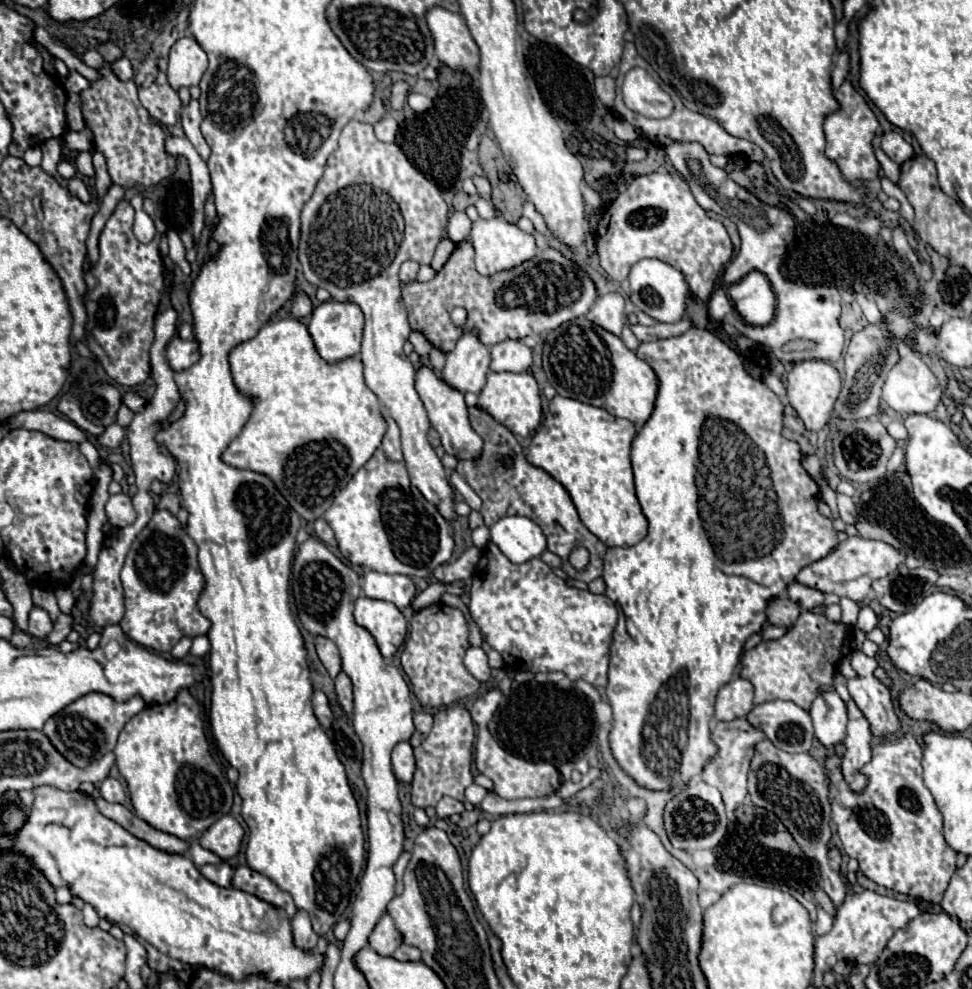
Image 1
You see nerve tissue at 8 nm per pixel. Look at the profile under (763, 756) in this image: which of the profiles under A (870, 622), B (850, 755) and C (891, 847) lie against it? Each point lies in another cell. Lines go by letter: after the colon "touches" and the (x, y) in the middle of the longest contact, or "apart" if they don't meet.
A: apart
B: apart
C: touches (827, 791)

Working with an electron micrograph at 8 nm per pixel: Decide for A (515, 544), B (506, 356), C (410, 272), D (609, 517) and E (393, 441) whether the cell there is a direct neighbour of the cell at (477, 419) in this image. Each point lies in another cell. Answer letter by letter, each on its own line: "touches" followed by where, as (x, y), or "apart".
A: touches (530, 519)
B: apart
C: apart
D: touches (568, 495)
E: apart

